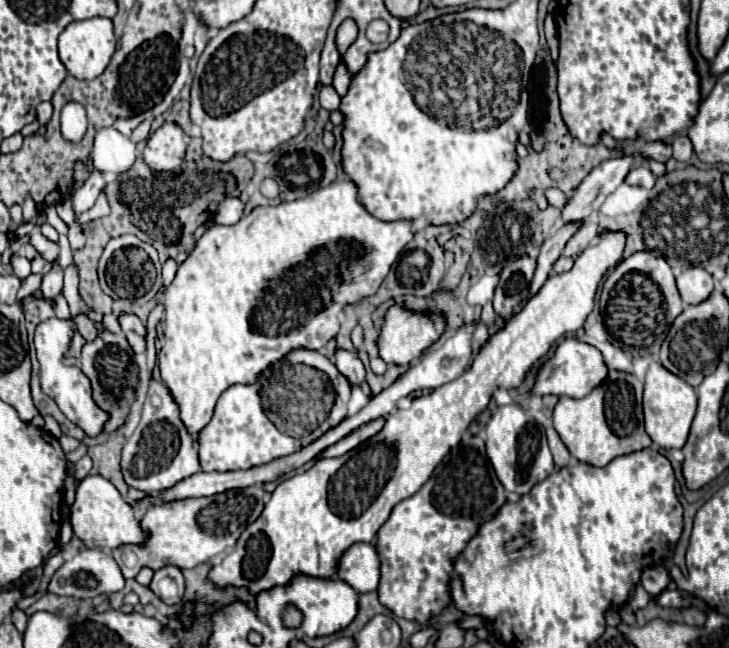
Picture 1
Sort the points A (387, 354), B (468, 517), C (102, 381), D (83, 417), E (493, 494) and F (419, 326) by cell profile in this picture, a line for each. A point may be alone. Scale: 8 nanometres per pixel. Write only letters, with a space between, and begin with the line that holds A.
A F
B E
C
D

